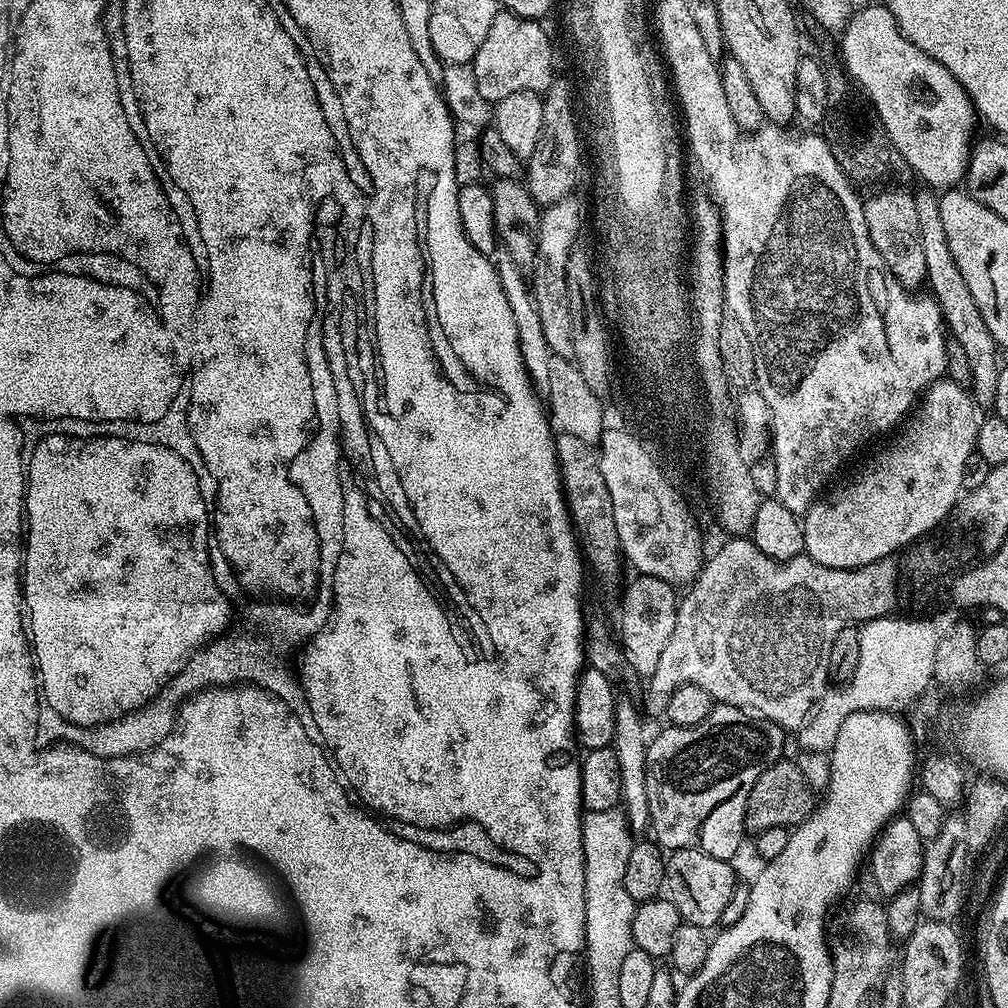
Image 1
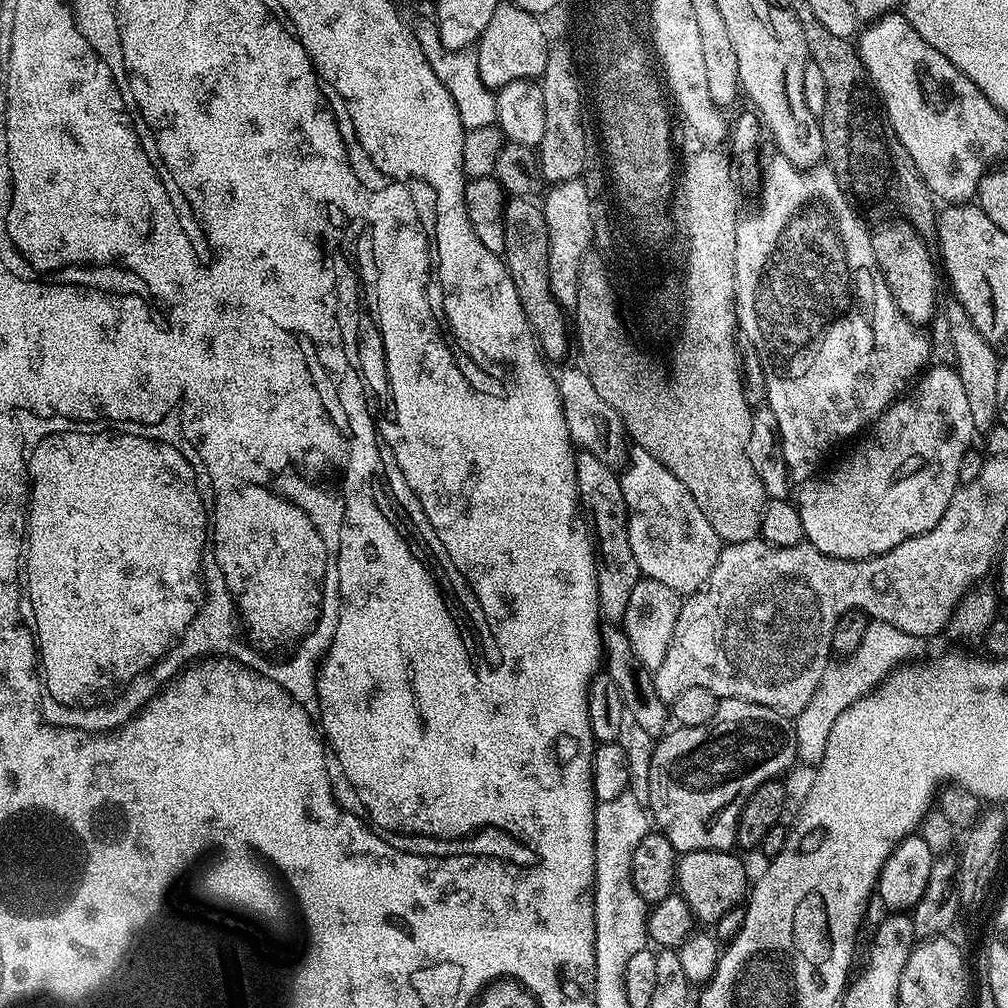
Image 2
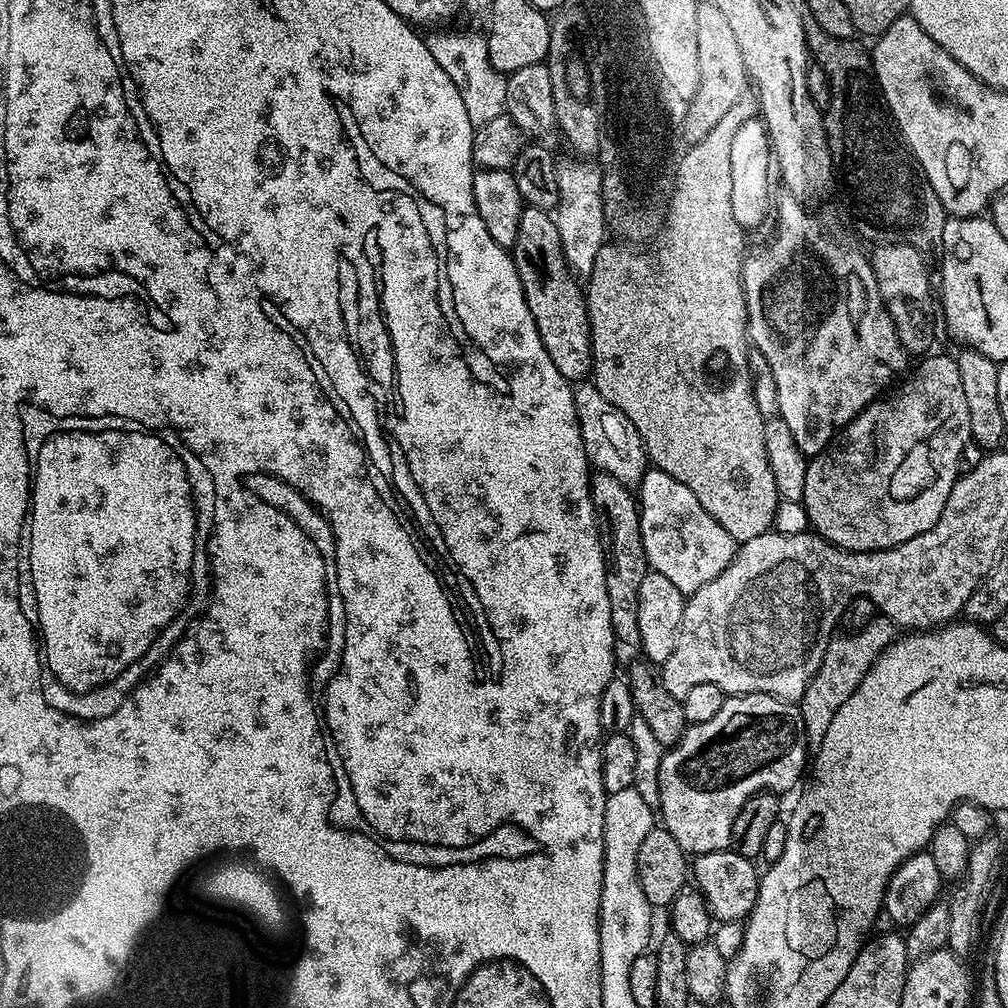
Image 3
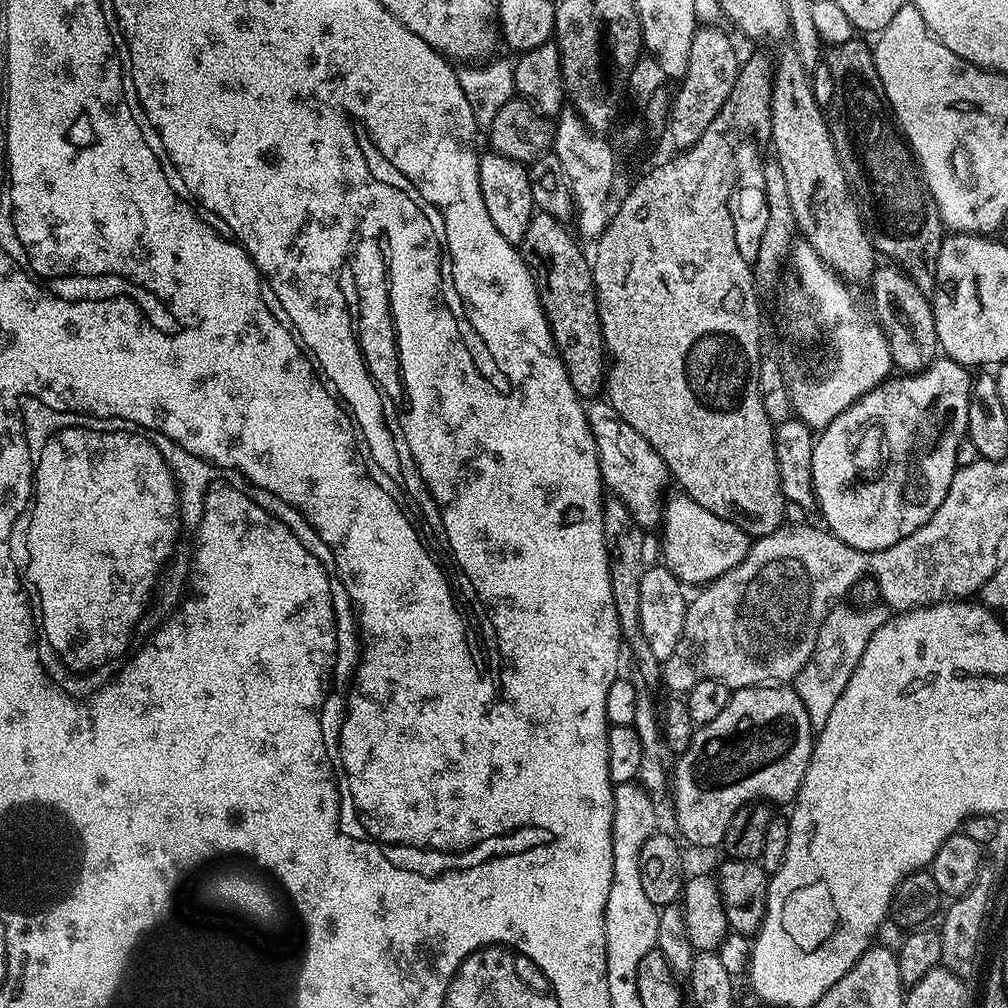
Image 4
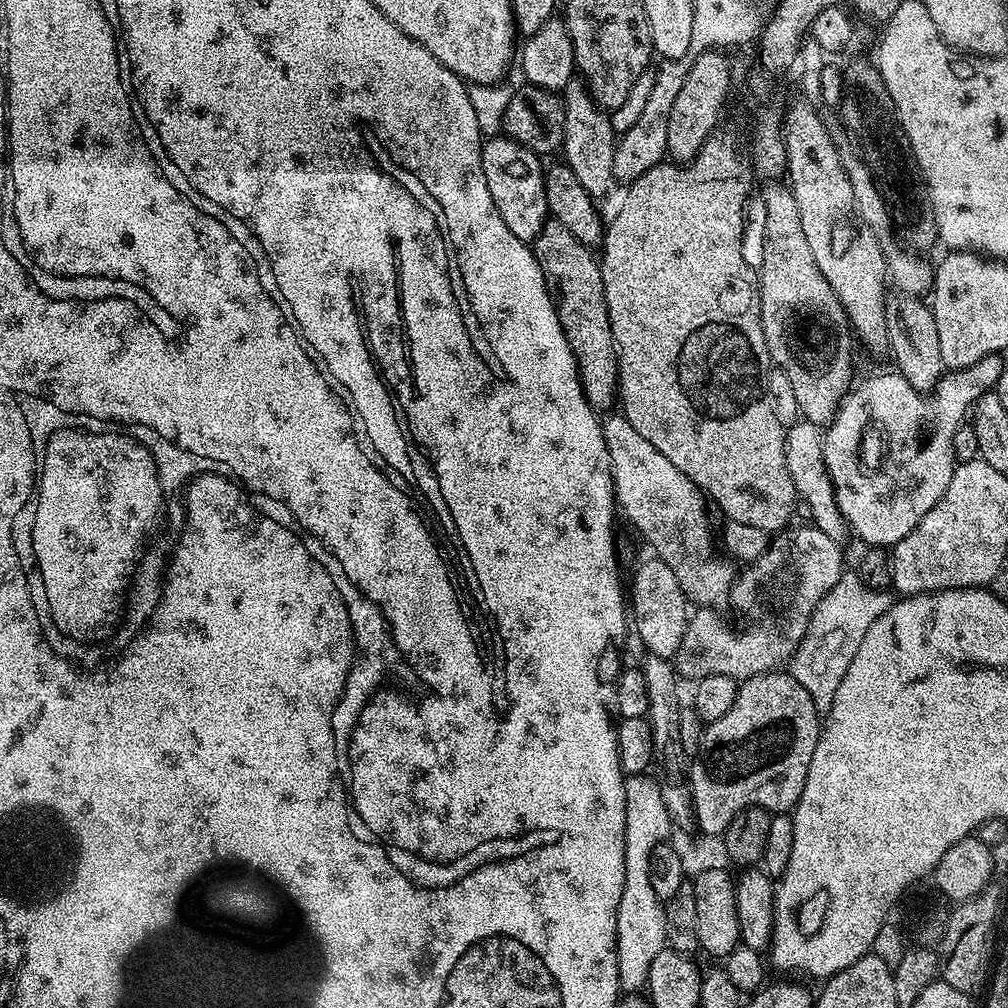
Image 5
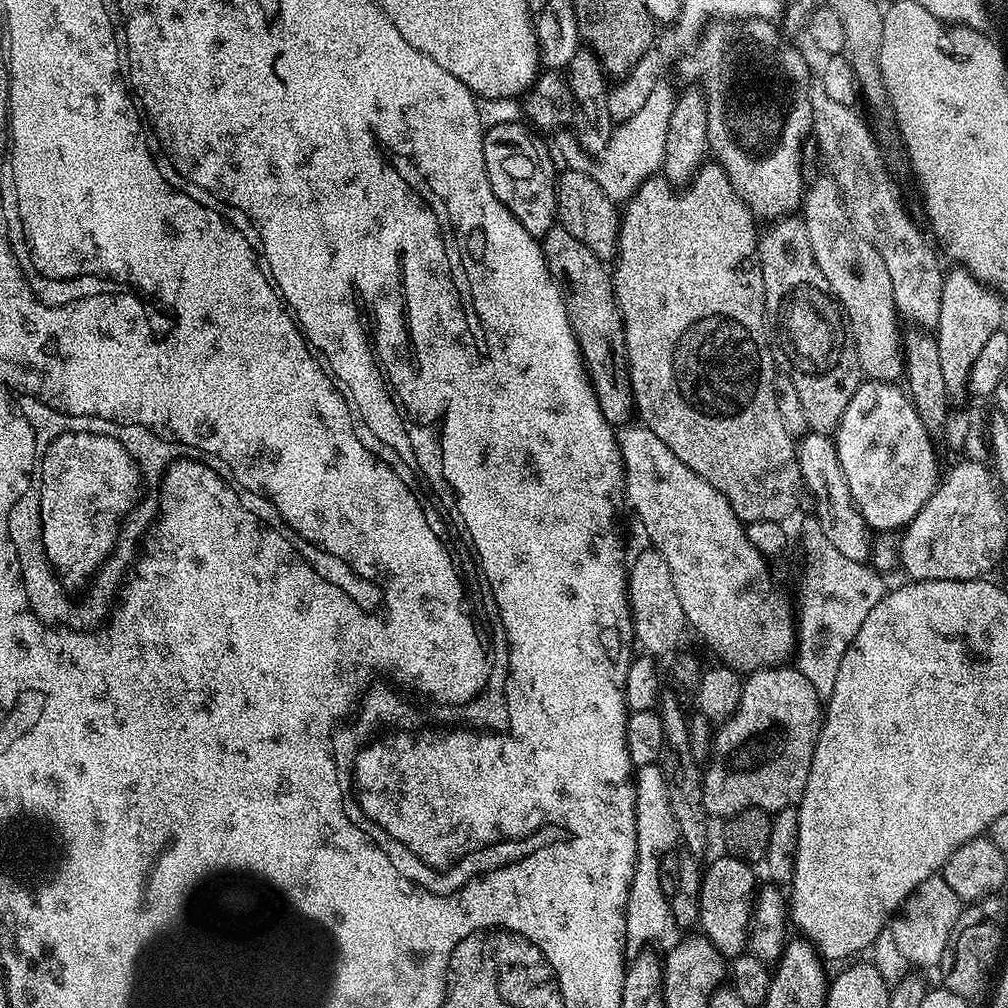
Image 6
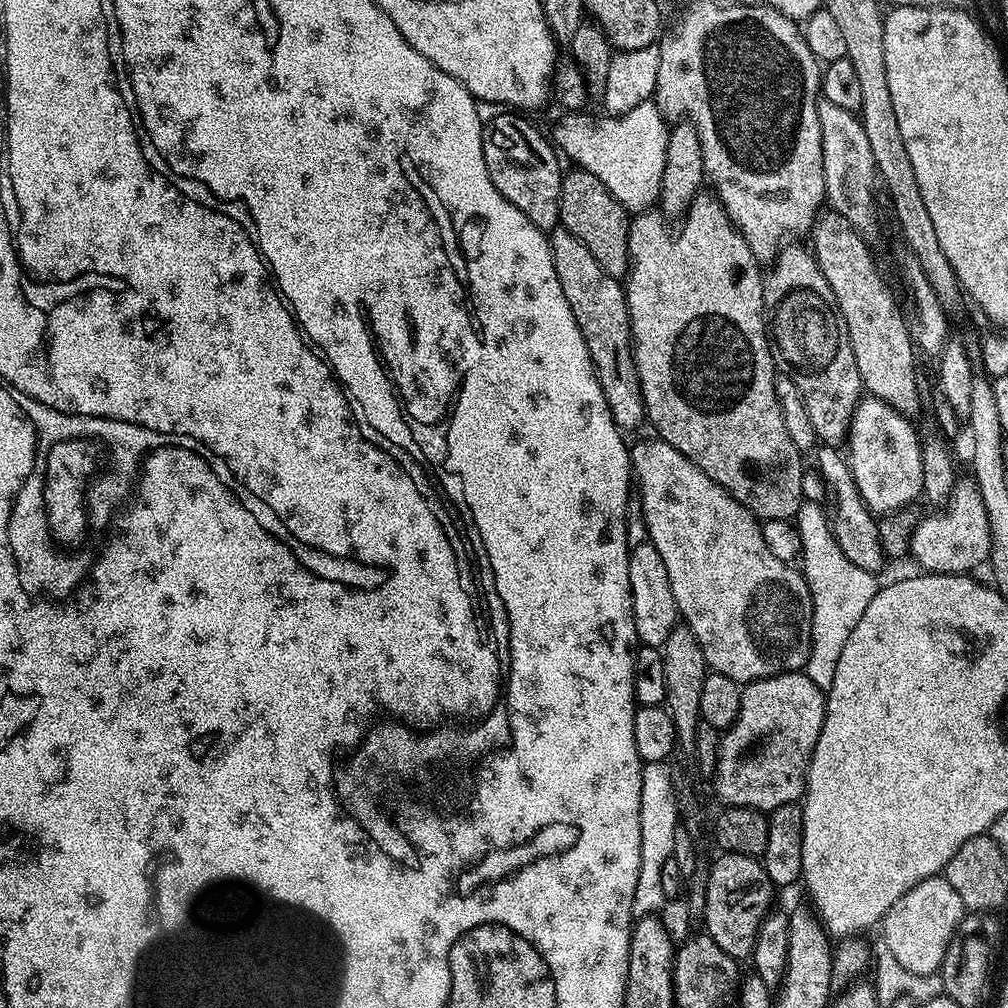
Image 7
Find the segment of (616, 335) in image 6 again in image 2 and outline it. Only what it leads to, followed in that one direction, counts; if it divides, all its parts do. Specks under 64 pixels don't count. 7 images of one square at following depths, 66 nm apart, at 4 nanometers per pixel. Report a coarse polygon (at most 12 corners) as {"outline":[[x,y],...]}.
{"outline":[[535,199],[504,201],[502,259],[549,361],[570,324],[548,285],[548,231]]}

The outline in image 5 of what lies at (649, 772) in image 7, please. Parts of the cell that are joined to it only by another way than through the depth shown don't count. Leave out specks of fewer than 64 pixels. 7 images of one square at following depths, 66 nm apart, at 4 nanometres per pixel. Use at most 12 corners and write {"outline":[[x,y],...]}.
{"outline":[[627,777],[624,885],[616,911],[620,987],[647,985],[667,945],[650,886],[673,830],[659,781]]}

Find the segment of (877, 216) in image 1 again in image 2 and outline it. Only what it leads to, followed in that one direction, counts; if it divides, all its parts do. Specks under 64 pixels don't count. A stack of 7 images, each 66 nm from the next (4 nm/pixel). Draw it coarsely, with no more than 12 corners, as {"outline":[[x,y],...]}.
{"outline":[[913,224],[871,233],[898,310],[928,326],[936,312],[934,252]]}

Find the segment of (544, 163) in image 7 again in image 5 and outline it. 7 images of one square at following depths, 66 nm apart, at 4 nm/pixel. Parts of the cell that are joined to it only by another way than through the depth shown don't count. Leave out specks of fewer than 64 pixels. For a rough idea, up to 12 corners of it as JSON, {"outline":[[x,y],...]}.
{"outline":[[505,134],[480,145],[502,222],[531,242],[550,219],[545,165]]}

